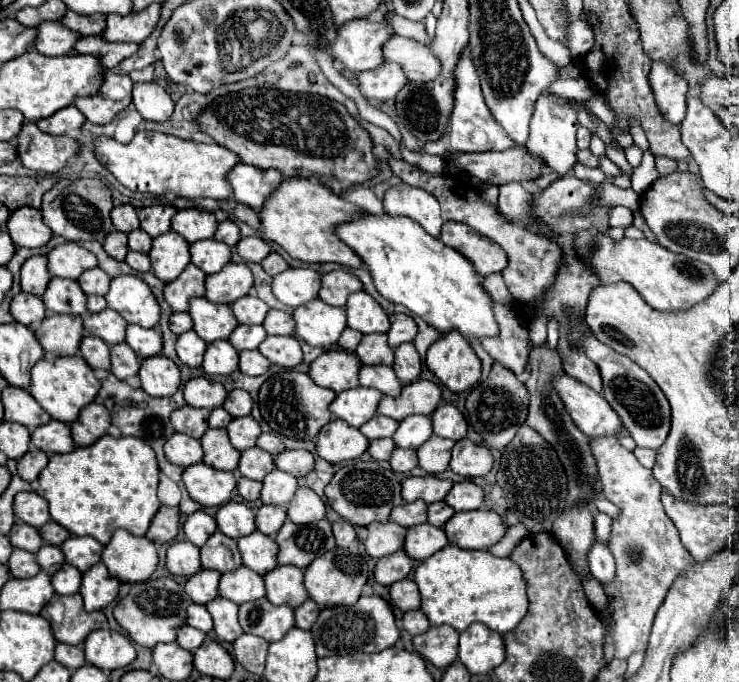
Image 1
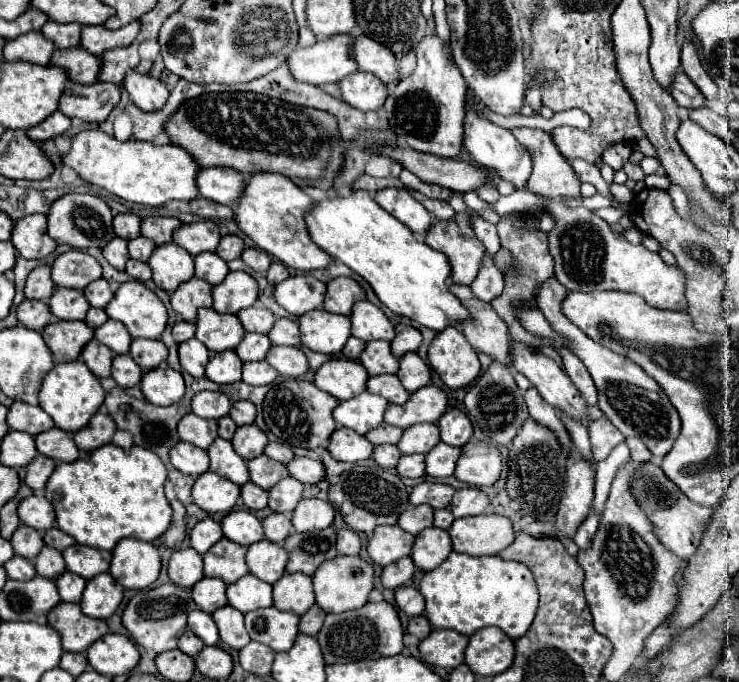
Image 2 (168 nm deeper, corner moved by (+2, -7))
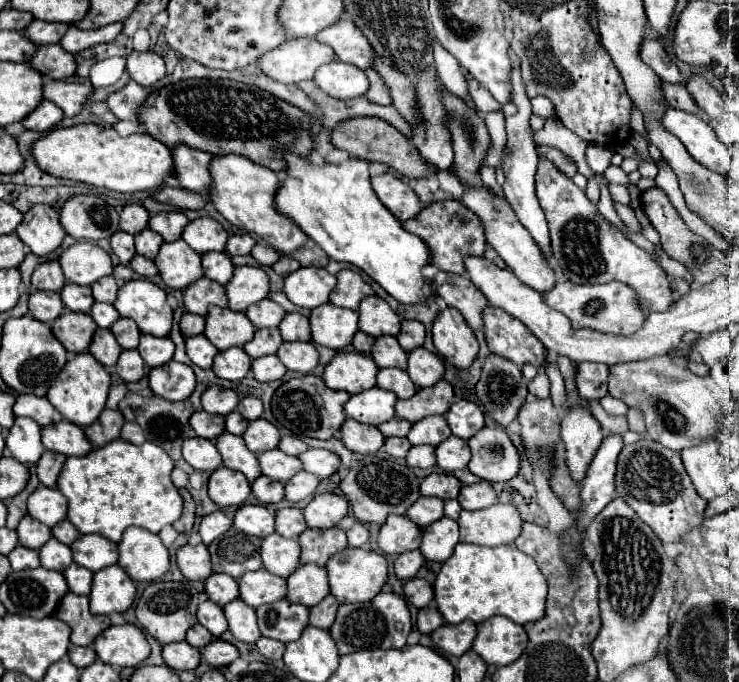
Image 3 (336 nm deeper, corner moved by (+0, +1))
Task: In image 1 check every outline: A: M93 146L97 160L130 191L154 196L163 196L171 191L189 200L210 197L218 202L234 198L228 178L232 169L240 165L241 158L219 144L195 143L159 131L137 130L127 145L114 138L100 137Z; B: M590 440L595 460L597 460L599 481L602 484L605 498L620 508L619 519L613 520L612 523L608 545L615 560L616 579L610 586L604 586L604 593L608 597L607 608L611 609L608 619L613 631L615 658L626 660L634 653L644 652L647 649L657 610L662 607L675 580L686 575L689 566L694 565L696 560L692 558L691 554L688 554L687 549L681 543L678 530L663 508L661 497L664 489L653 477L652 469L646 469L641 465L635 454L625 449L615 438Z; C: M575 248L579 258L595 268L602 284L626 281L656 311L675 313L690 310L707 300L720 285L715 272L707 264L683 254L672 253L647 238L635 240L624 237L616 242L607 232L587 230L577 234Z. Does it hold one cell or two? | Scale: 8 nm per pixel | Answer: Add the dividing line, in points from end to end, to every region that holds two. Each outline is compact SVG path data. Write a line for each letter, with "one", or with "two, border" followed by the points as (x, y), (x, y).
A: one
B: one
C: one

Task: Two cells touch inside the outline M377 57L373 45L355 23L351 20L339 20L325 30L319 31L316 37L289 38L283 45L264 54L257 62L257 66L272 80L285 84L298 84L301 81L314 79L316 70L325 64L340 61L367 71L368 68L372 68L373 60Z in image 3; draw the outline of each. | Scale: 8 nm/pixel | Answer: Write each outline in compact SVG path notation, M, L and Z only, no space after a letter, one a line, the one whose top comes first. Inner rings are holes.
M351 20L332 23L325 30L319 31L316 41L331 46L338 61L363 71L372 68L373 60L378 57L371 42Z
M293 37L264 54L257 66L272 80L298 84L314 79L319 67L335 61L338 59L331 46L316 41L316 37Z

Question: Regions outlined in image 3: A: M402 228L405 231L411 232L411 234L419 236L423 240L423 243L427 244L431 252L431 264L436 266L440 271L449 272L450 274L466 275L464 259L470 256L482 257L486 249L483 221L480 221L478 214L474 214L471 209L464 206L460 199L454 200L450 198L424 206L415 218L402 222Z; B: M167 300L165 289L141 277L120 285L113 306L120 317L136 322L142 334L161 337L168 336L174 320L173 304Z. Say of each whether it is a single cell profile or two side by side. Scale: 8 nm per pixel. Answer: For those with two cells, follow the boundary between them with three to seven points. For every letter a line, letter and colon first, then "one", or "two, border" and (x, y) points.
A: one
B: one

